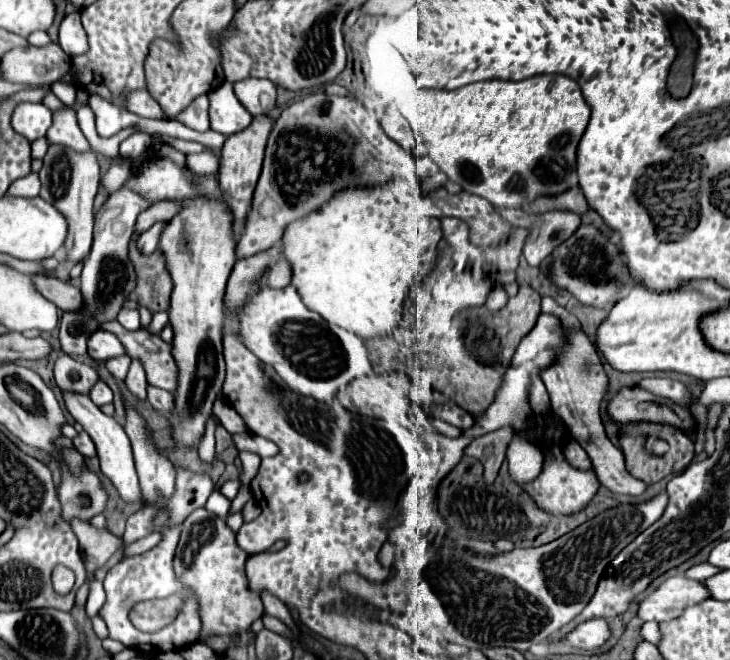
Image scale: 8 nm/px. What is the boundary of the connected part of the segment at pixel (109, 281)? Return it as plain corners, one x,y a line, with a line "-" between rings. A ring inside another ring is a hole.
121,186
119,190
111,192
105,200
105,204
95,212
95,238
89,258
83,264
81,274
81,294
83,294
83,306
73,312
63,312
61,326
59,326
59,340
63,352
87,352
87,340
91,334
101,330
101,324
105,320
113,322
117,320
117,314
129,300
127,296
135,292
137,286
137,272
129,258
129,240
135,232
135,220
137,216
151,208
151,202
145,200
141,194
133,192
129,186

